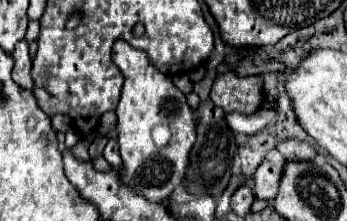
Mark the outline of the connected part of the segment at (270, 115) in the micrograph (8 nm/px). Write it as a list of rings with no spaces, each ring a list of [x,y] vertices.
[[[262,108],[248,116],[244,116],[240,112],[226,114],[226,122],[232,128],[232,132],[236,132],[236,134],[256,134],[274,118],[276,118],[274,110],[262,110]]]

